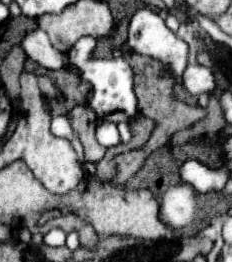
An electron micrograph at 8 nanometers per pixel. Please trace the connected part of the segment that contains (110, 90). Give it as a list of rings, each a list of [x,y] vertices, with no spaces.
[[[83,37],[77,43],[85,45],[75,45],[69,51],[69,65],[73,65],[79,73],[79,77],[87,83],[93,85],[93,99],[91,99],[91,109],[97,113],[99,119],[111,121],[111,123],[131,123],[133,117],[137,115],[137,97],[133,91],[133,71],[131,65],[123,57],[113,57],[113,59],[95,59],[93,49],[95,49],[95,39]]]

